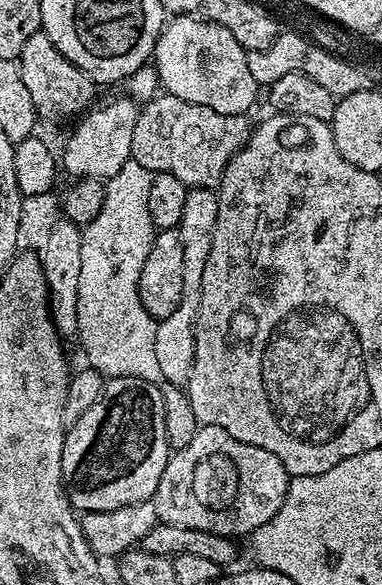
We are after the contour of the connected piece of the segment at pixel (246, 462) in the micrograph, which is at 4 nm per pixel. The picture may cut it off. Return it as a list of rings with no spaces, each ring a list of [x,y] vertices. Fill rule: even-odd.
[[[204,425],[198,428],[188,447],[171,452],[152,500],[159,522],[167,521],[180,527],[192,527],[196,531],[208,531],[212,535],[241,539],[245,533],[246,536],[253,535],[260,527],[264,527],[264,523],[268,523],[268,519],[272,519],[272,515],[276,515],[276,511],[280,511],[290,479],[284,463],[280,463],[272,451],[264,451],[264,447],[252,447],[252,443],[240,443],[240,439],[232,439],[228,431],[215,425]]]

